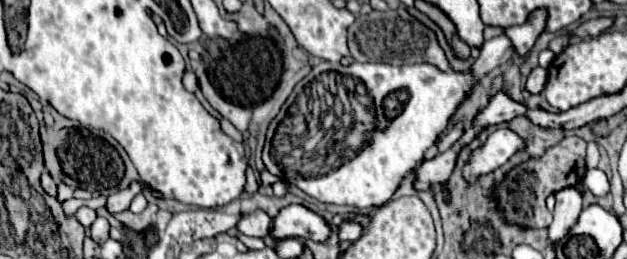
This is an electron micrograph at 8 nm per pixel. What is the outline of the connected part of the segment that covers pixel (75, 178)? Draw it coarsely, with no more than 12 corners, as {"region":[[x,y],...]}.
{"region":[[41,126],[55,182],[89,192],[119,186],[117,150],[85,128]]}

